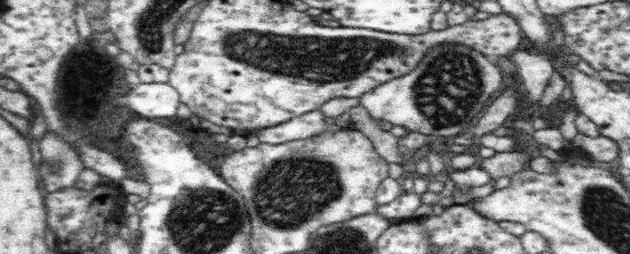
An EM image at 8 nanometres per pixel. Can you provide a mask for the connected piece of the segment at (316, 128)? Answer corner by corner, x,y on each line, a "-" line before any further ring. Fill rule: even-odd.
316,110
297,117
292,117
256,132
261,143
275,145
276,143
290,142
292,139
305,139
326,130
328,126
322,111

